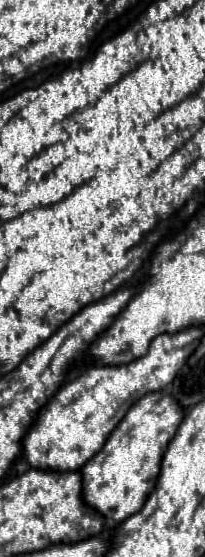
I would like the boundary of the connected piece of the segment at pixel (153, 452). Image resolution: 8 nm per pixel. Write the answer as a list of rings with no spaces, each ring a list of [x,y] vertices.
[[[156,391],[136,401],[126,417],[116,425],[104,447],[80,469],[84,503],[96,509],[108,523],[122,523],[140,511],[154,489],[162,455],[180,421],[182,409],[170,395]]]

